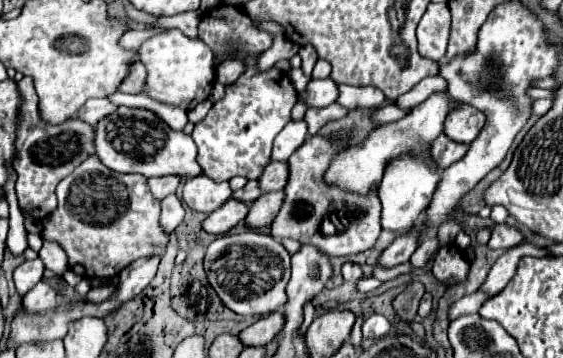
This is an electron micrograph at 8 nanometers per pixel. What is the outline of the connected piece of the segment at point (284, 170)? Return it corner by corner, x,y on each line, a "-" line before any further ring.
269,162
263,176
259,178
259,182
263,186
263,192
271,192
271,190
285,188
287,178
289,178
289,164
287,162

